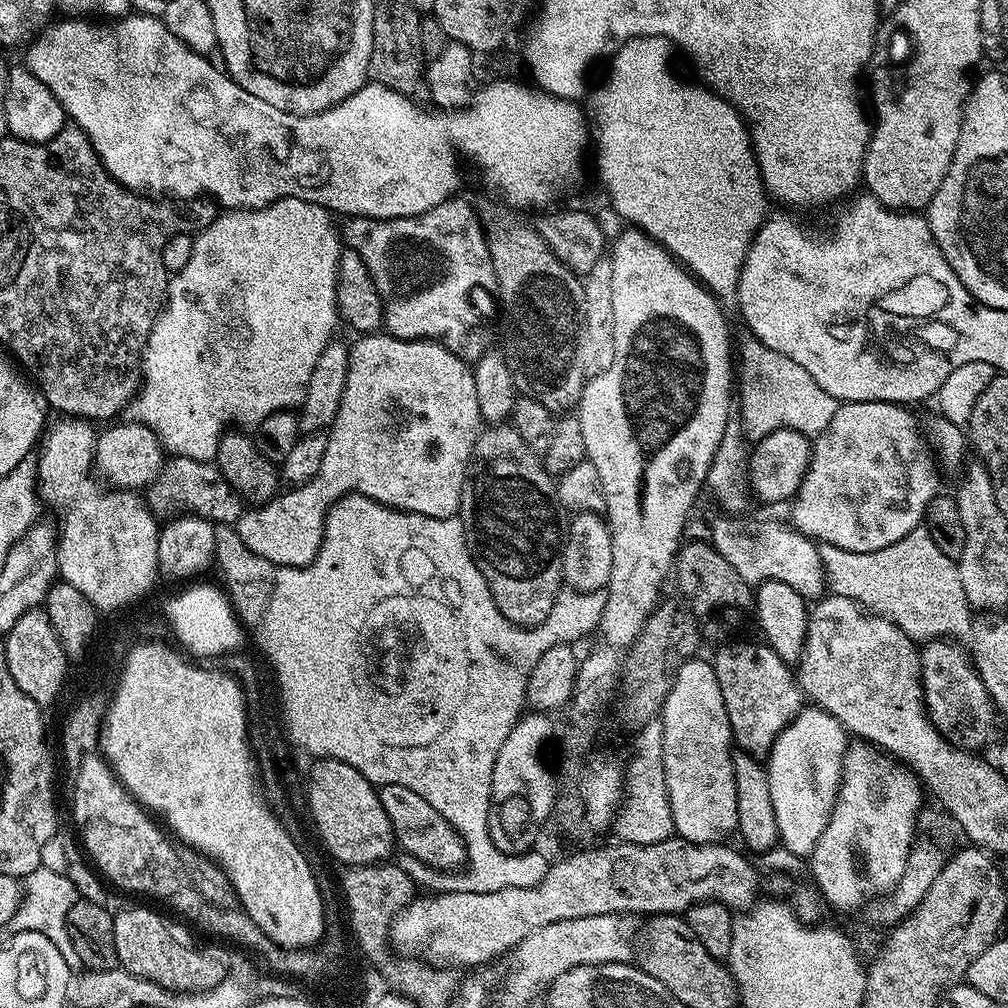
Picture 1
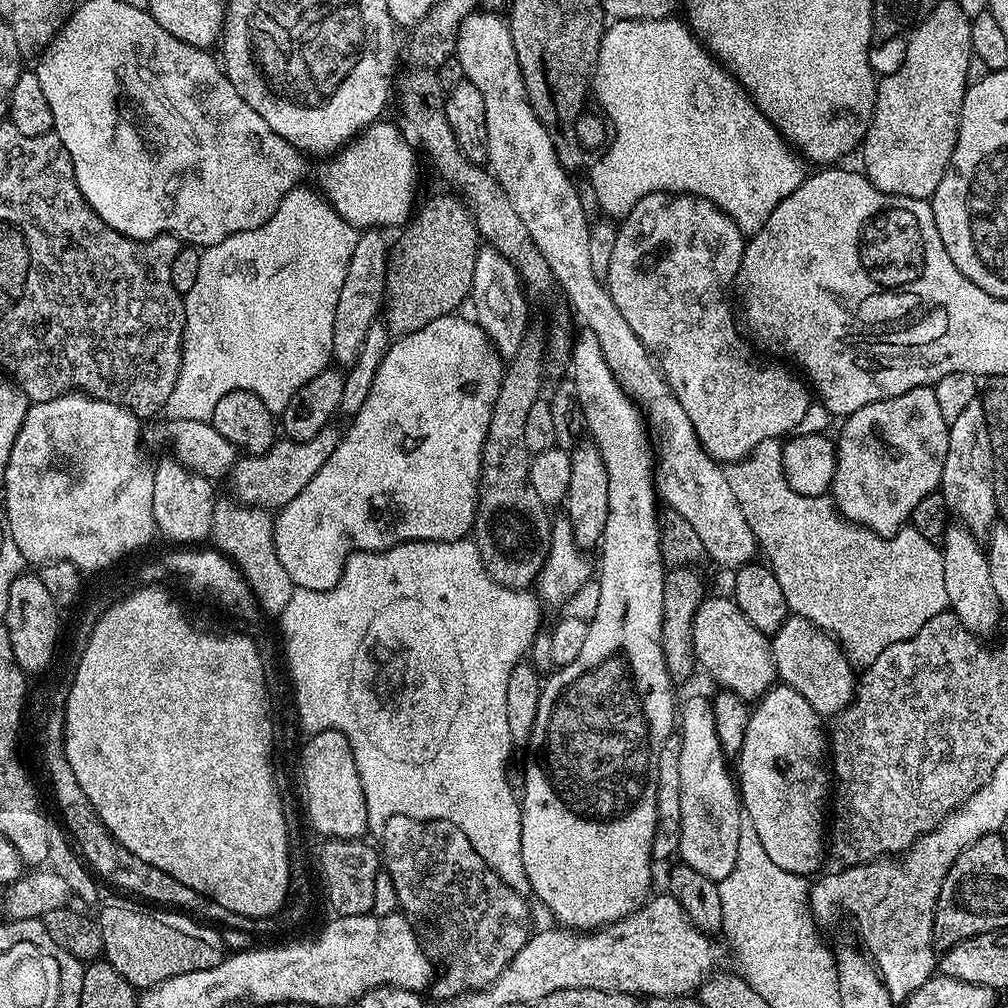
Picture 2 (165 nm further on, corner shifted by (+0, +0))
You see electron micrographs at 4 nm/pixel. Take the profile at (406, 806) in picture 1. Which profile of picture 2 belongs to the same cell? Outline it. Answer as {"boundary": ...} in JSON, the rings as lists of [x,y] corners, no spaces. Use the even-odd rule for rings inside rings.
{"boundary":[[[394,814],[382,833],[382,864],[392,879],[396,900],[409,917],[429,916],[436,923],[436,948],[444,969],[430,985],[437,1001],[464,992],[477,992],[496,980],[498,974],[526,946],[528,904],[519,892],[510,890],[474,850],[470,838],[445,820],[419,820]]]}

